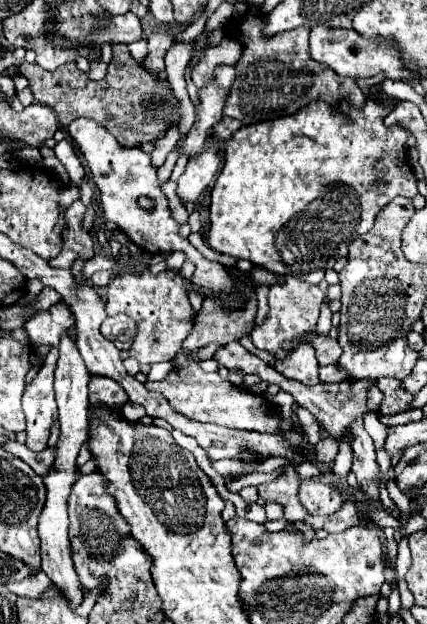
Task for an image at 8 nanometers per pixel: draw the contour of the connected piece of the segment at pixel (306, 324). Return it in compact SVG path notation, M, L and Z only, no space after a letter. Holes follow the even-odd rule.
M288 277L284 283L272 285L268 295L270 317L260 327L253 329L250 334L252 342L258 349L270 352L275 358L284 359L294 350L294 345L302 343L302 339L298 339L300 333L316 329L322 301L324 301L324 293L318 289L318 285L300 281L296 277ZM284 341L291 343L289 350L283 349Z

